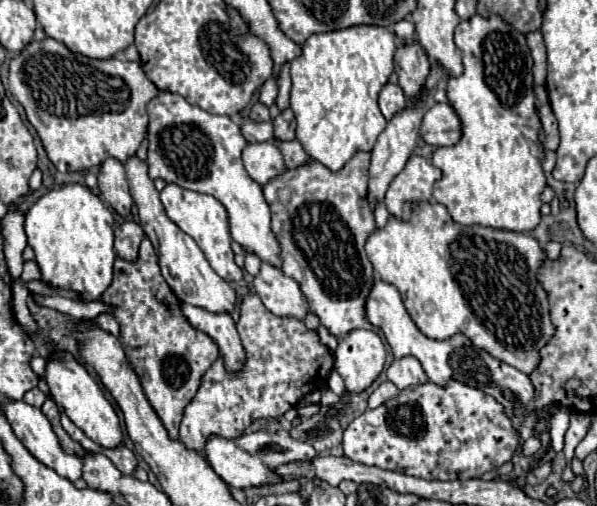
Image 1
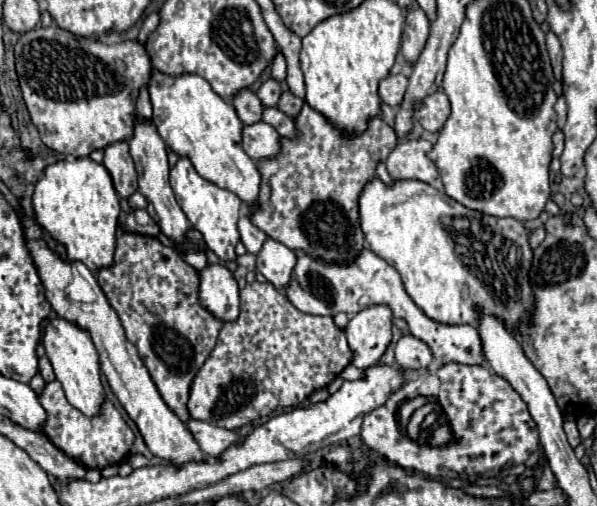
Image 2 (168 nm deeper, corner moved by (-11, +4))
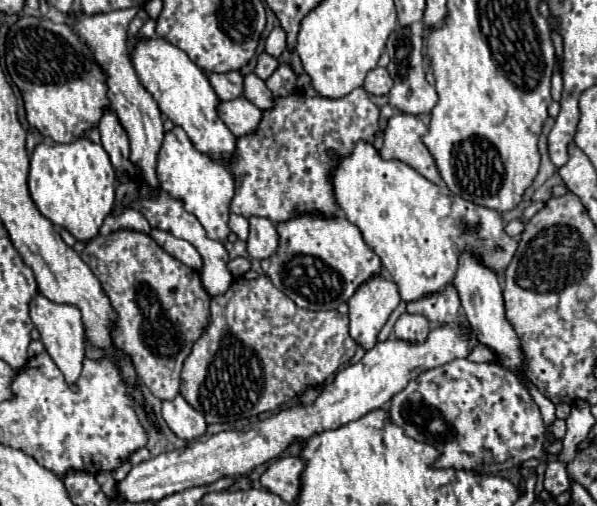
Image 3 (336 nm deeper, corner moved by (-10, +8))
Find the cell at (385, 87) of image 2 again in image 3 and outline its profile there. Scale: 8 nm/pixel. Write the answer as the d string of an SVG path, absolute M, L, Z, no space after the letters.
M375 68L367 74L363 88L373 96L385 96L391 90L391 76L385 68Z

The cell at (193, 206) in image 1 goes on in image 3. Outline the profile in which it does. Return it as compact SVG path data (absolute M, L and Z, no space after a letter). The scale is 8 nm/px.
M179 126L165 134L157 158L157 176L161 180L163 190L169 192L171 198L179 198L179 202L183 202L183 208L201 222L211 240L227 240L227 236L231 234L229 204L235 194L235 182L231 178L231 172L225 166L221 166L221 162L215 162L207 154L195 150L191 140Z

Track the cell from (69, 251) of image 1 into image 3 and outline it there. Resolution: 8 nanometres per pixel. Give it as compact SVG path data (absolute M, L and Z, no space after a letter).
M79 138L71 144L39 144L31 156L29 170L29 192L39 212L51 220L55 226L71 232L79 242L89 242L99 236L99 228L105 216L111 214L115 206L115 170L109 162L107 152L101 144L93 144L87 138Z

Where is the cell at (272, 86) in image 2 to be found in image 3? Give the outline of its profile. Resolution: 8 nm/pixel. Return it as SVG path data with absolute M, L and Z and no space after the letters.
M261 54L259 60L257 60L255 74L257 74L261 80L267 80L267 78L277 70L277 66L279 66L279 62L277 62L273 56L269 56L269 54Z

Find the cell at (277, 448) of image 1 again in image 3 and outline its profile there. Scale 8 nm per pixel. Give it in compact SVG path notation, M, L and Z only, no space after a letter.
M183 396L163 402L161 418L173 430L175 436L179 436L187 442L207 434L207 422L205 422L203 414L199 414L195 408L191 408Z

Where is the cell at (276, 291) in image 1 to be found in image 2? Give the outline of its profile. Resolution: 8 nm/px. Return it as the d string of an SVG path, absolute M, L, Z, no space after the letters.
M268 238L256 254L256 270L260 270L266 276L266 280L272 282L278 290L282 290L290 282L294 266L296 254L288 246L272 238Z

